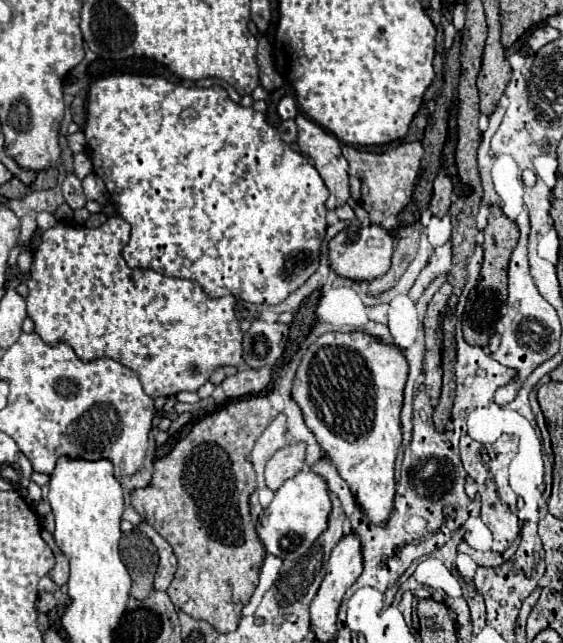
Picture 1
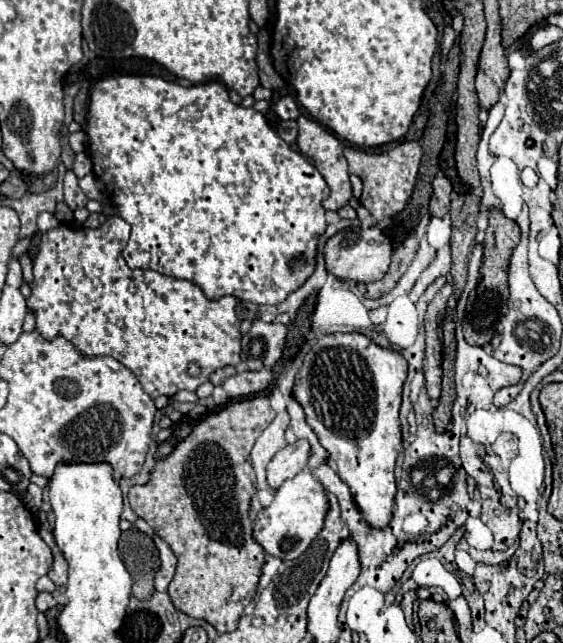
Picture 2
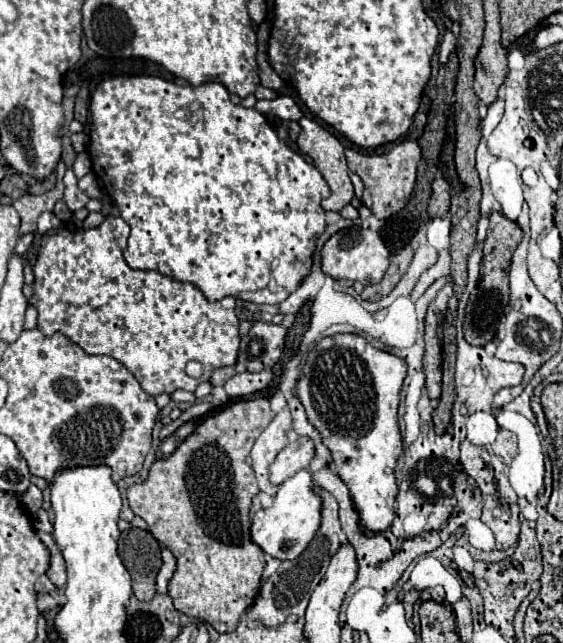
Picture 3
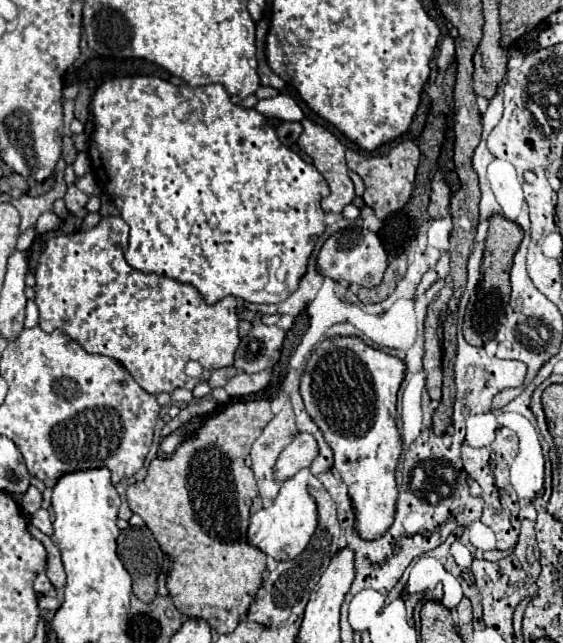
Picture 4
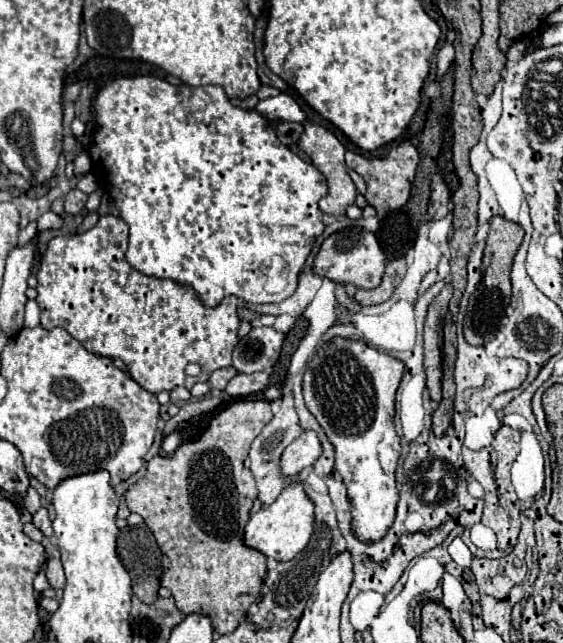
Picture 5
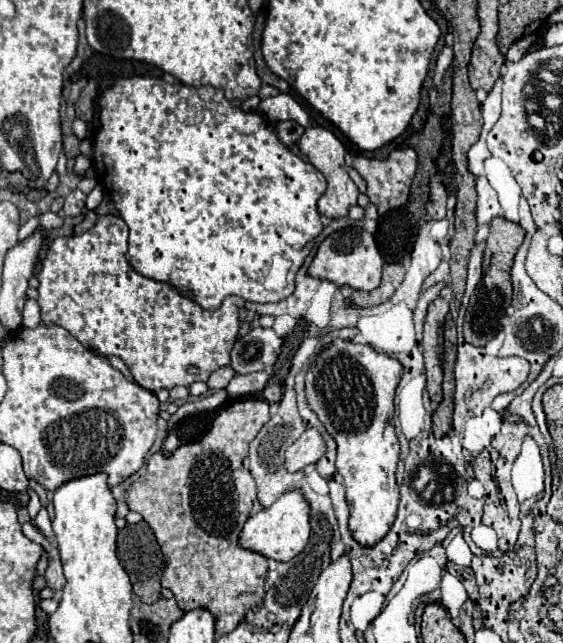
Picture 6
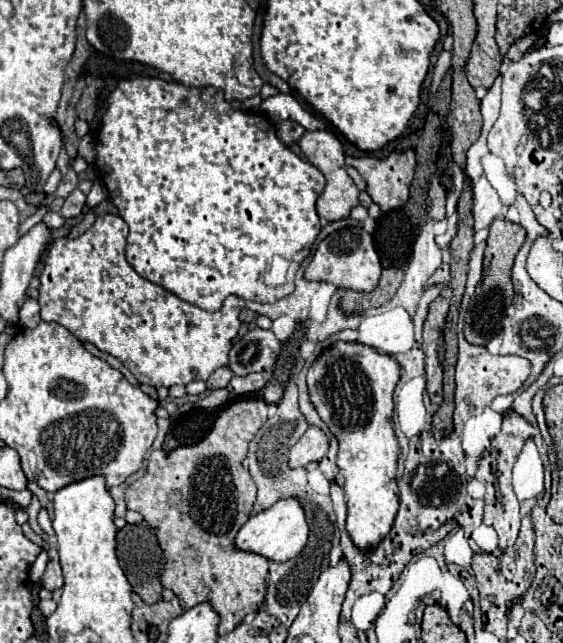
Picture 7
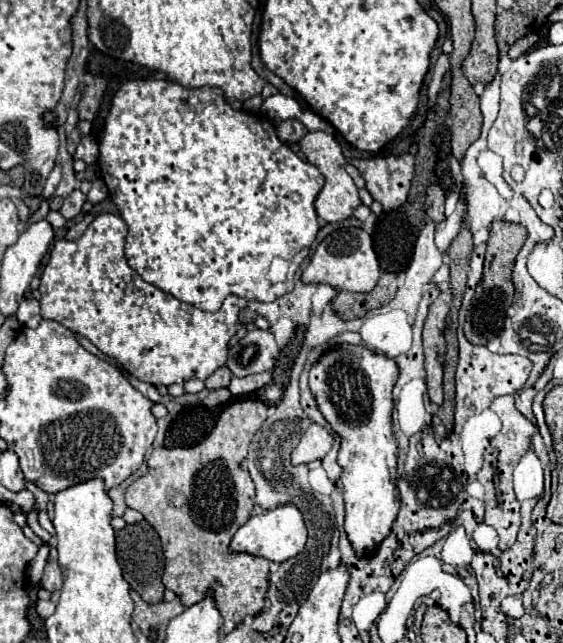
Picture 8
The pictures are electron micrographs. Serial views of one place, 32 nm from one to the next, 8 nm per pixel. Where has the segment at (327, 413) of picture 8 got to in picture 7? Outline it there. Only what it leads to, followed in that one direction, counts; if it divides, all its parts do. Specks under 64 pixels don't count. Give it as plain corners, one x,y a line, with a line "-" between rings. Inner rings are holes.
334,342
308,368
310,400
338,440
338,468
344,478
348,504
346,530
360,550
374,548
388,536
398,512
396,460
400,454
394,434
394,388
400,380
400,364
370,346

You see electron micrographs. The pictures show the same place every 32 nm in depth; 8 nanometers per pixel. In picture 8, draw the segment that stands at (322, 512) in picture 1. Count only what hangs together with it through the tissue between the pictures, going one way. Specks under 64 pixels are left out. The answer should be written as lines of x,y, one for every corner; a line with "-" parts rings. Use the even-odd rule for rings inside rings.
286,502
286,504
278,504
272,510
264,510
258,516
250,516
250,520
232,538
230,550
262,556
262,558
268,558
270,562
284,562
304,550
306,538
308,538
308,530
306,530
302,512
292,502

